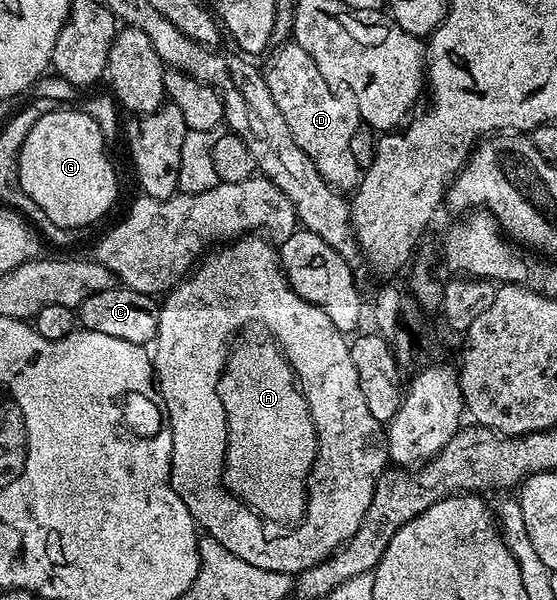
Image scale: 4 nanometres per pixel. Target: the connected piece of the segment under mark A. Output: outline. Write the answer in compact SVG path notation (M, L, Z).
M265 339L235 343L226 358L222 377L218 379L218 397L224 406L228 430L224 483L263 521L271 525L294 526L306 515L306 485L318 459L318 432L314 429L314 419L294 375L294 368L277 343L273 339Z

